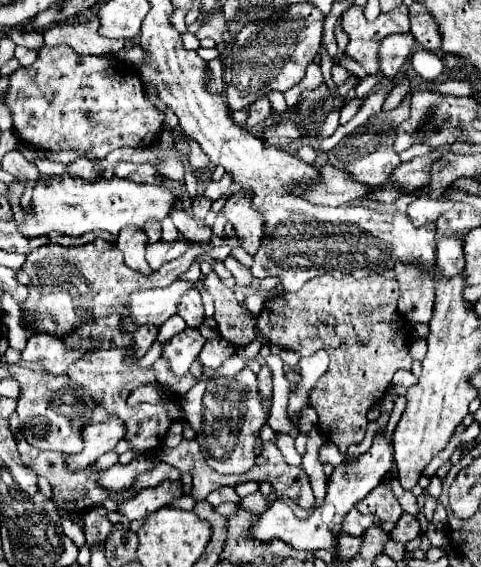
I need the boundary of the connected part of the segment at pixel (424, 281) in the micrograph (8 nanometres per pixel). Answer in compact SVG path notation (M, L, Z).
M395 264L395 280L399 282L399 314L409 324L427 324L433 314L433 286L417 266Z

